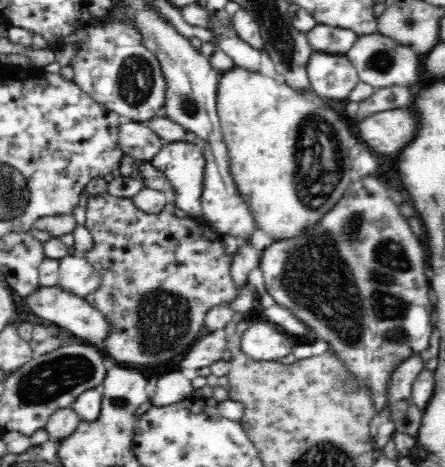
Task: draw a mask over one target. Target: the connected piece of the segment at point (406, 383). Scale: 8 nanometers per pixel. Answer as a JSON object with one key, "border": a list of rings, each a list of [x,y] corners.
{"border":[[[419,354],[405,358],[395,370],[388,387],[388,400],[391,408],[391,418],[395,423],[397,433],[417,437],[423,411],[412,400],[412,388],[415,378],[424,369],[425,362]]]}

